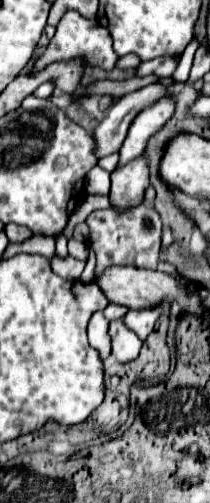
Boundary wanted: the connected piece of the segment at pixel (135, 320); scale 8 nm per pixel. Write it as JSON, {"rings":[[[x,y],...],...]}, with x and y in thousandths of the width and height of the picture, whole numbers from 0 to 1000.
{"rings":[[[757,608],[614,616],[614,620],[595,624],[595,644],[605,644],[671,676],[690,676],[700,664],[729,656],[729,644],[748,640],[757,624],[767,624],[767,612],[757,612]]]}

